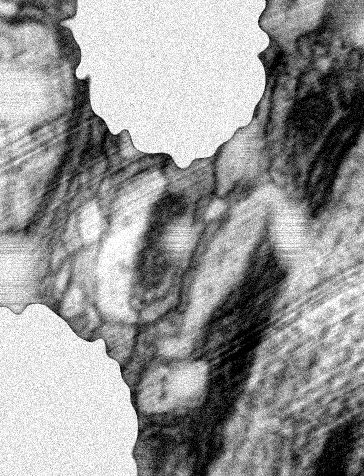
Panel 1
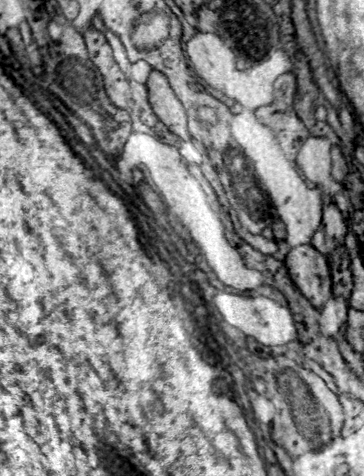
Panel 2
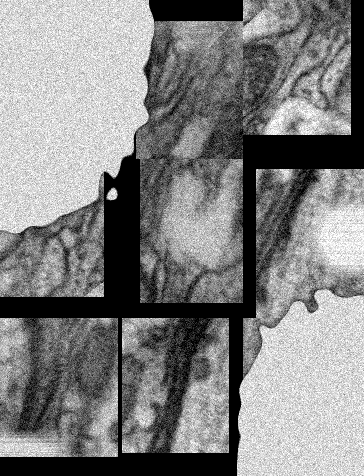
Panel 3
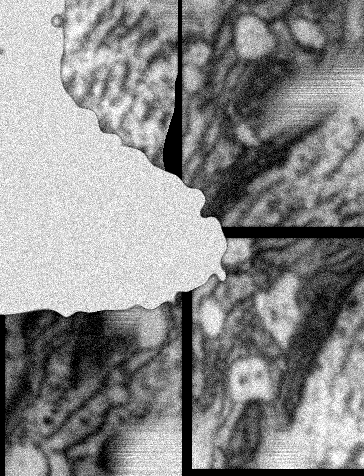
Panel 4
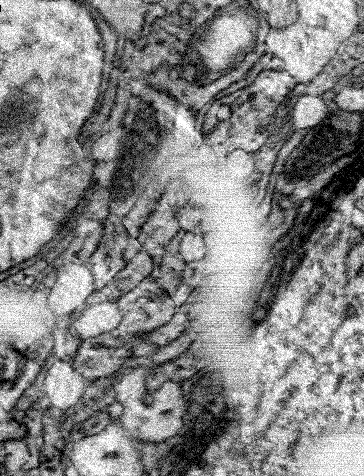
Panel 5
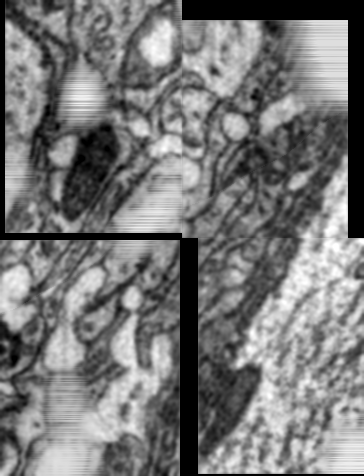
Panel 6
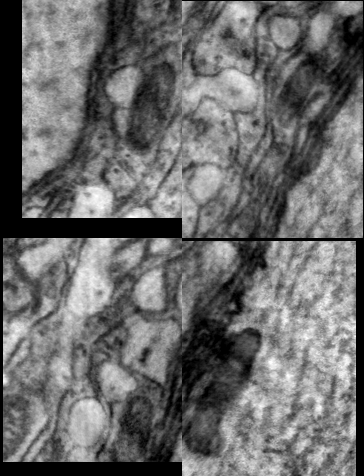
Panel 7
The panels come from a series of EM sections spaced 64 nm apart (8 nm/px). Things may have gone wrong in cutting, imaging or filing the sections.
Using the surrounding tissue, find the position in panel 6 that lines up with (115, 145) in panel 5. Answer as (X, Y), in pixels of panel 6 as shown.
(68, 150)

